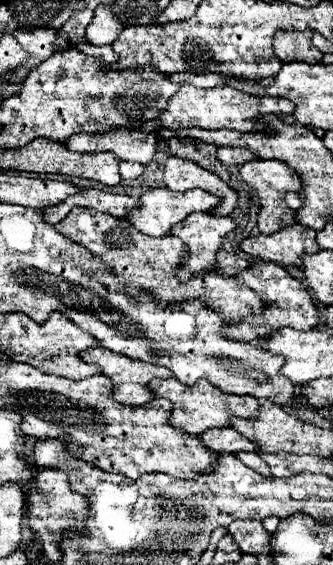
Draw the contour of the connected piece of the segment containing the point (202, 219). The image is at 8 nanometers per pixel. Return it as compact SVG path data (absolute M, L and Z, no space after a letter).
M195 212L189 218L185 218L181 224L177 224L173 228L173 234L179 236L187 248L191 250L191 256L185 260L185 264L179 268L179 280L189 280L191 276L199 274L199 272L207 272L207 270L215 270L217 268L217 252L221 250L227 234L231 230L235 230L237 224L231 216L215 216L215 214L205 214L205 212Z

